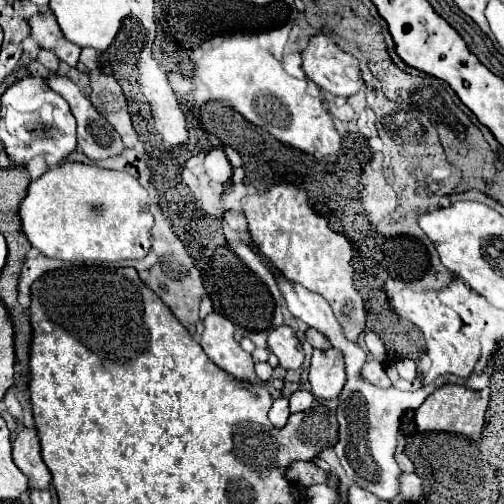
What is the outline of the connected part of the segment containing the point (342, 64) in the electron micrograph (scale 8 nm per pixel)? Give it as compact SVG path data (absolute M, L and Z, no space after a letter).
M317 33L315 37L311 37L309 45L301 53L301 59L303 59L301 69L305 71L307 79L317 83L319 89L325 93L331 93L335 97L351 97L365 85L361 77L361 69L359 69L359 59L353 53L343 51L335 43L331 33Z

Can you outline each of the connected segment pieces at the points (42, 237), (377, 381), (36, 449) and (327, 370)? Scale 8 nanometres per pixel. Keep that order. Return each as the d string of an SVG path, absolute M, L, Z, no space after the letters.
M63 163L29 185L19 215L29 243L51 259L113 263L121 259L143 259L151 249L155 219L149 209L149 193L135 177L123 171L85 163Z
M369 359L365 365L363 365L363 377L365 379L369 379L373 385L377 385L377 387L391 387L391 381L389 381L389 377L387 377L387 373L385 373L385 367L381 365L381 363L377 363L377 361L373 361L373 359Z
M21 429L13 441L13 461L27 475L29 489L47 489L51 473L41 459L41 445L35 429Z
M337 349L313 351L311 367L309 367L309 383L311 393L321 399L335 399L345 385L345 367L343 355Z

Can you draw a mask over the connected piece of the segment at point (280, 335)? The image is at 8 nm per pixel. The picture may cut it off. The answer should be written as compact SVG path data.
M277 327L271 331L267 343L269 349L279 357L279 365L283 369L299 369L303 365L305 353L291 327Z

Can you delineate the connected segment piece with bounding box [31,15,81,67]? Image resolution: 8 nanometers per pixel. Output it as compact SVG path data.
M43 15L31 17L31 37L37 41L41 49L53 51L69 67L77 65L81 49L63 39L59 25L55 23L55 17L43 17Z

